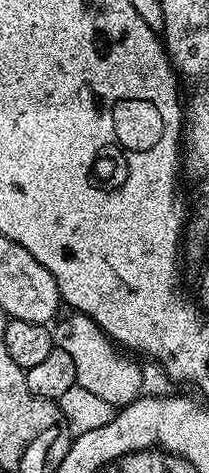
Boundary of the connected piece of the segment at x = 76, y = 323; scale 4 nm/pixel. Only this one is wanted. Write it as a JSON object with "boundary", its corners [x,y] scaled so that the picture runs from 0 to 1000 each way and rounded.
{"boundary":[[[364,660],[321,666],[330,668],[306,666],[258,683],[249,729],[344,753],[349,765],[364,767],[368,816],[459,835],[464,841],[498,844],[550,863],[593,863],[660,844],[689,827],[679,820],[694,795],[679,778],[555,748],[555,734],[445,672]]]}

